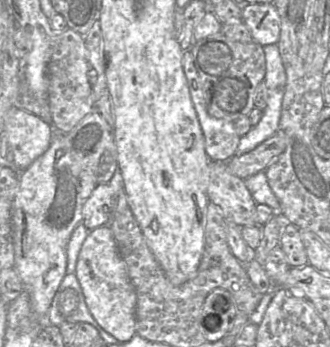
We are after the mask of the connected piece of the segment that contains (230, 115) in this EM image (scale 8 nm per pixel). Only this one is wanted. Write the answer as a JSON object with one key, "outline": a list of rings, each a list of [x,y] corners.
{"outline":[[[216,33],[194,41],[189,51],[201,79],[209,115],[233,123],[243,116],[248,116],[255,107],[257,86],[264,81],[266,74],[263,46],[255,41],[232,41],[224,34]]]}

